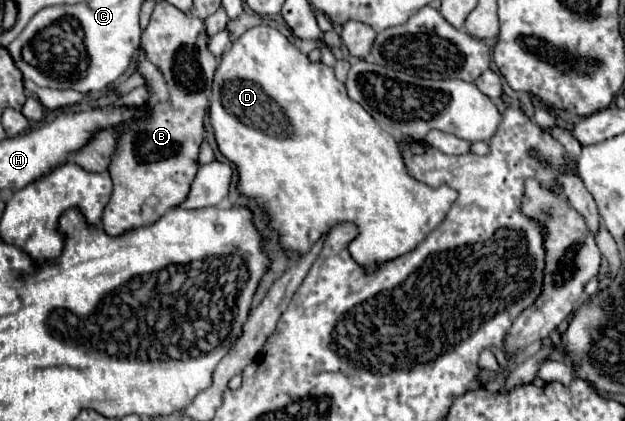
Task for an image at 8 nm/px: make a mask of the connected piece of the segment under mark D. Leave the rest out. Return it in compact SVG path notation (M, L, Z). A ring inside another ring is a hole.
M268 25L248 29L222 53L212 83L210 121L220 153L238 169L238 189L242 195L260 201L280 233L282 247L294 253L308 253L320 233L328 233L340 221L352 221L358 225L360 237L348 249L356 263L376 269L376 265L412 251L440 225L458 195L446 185L430 189L408 177L394 137L346 95L346 87L334 77L334 69L322 61L310 61L278 29Z

